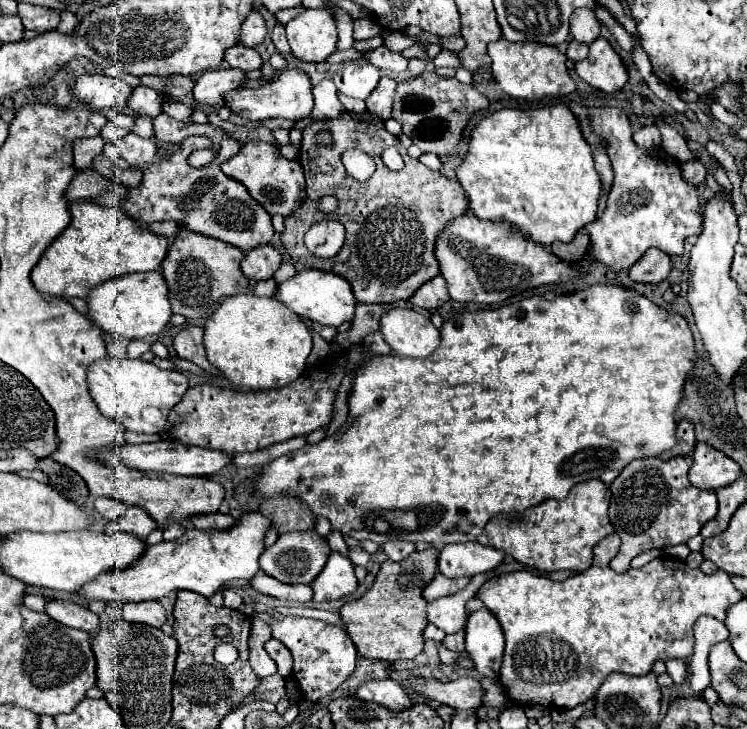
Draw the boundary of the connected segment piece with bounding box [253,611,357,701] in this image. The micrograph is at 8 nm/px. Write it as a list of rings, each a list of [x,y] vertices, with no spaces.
[[[253,613],[259,619],[265,619],[271,625],[271,635],[285,643],[285,647],[291,651],[295,663],[293,663],[293,677],[303,693],[303,699],[309,701],[321,701],[329,697],[353,671],[357,661],[357,649],[349,635],[325,621],[317,619],[305,619],[305,617],[285,617],[281,621],[269,617],[267,613]]]

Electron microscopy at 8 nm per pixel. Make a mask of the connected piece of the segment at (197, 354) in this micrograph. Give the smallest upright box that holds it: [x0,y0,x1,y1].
[173,327,219,375]

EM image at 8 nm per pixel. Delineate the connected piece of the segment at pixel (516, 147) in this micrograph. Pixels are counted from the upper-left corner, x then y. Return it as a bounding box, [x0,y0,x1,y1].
[457,105,601,245]

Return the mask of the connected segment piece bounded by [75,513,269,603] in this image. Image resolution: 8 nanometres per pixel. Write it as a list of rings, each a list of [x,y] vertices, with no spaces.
[[[245,513],[237,525],[229,531],[187,531],[177,541],[161,541],[157,545],[147,545],[143,555],[127,567],[127,571],[107,571],[107,575],[99,575],[91,583],[85,583],[75,591],[85,601],[101,599],[105,603],[119,601],[149,601],[161,599],[169,591],[189,589],[201,593],[203,597],[211,597],[217,589],[229,583],[235,577],[251,581],[259,571],[259,555],[263,553],[263,537],[269,529],[269,519],[261,513]]]

